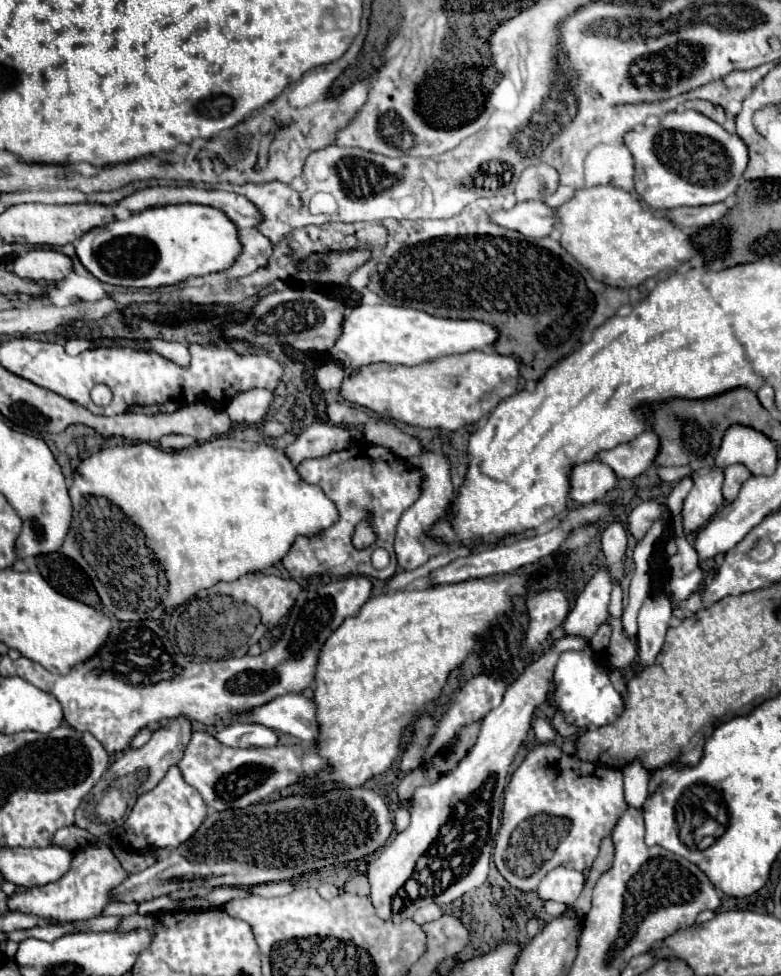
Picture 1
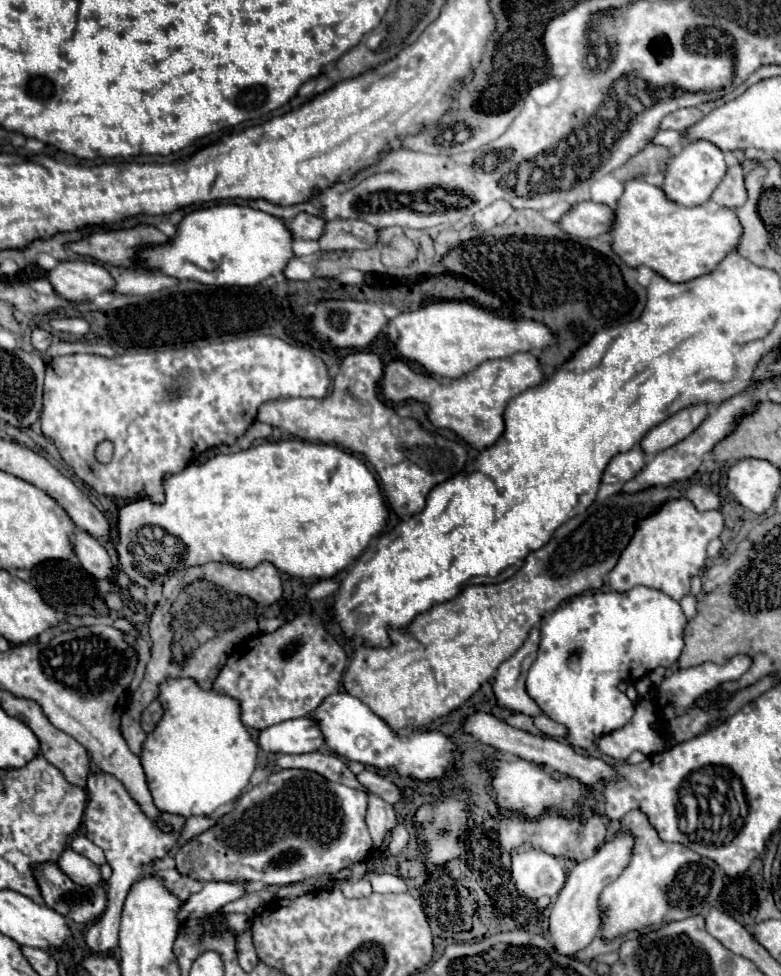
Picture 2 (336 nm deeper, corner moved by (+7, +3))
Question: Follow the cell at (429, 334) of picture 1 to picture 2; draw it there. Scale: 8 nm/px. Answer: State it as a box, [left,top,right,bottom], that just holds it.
[386,302,556,378]

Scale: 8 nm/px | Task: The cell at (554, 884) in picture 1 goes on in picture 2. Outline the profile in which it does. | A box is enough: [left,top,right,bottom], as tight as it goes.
[512,850,566,898]

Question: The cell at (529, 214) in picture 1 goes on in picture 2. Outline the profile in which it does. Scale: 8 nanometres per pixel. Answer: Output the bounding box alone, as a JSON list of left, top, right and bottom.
[556,202,612,238]

